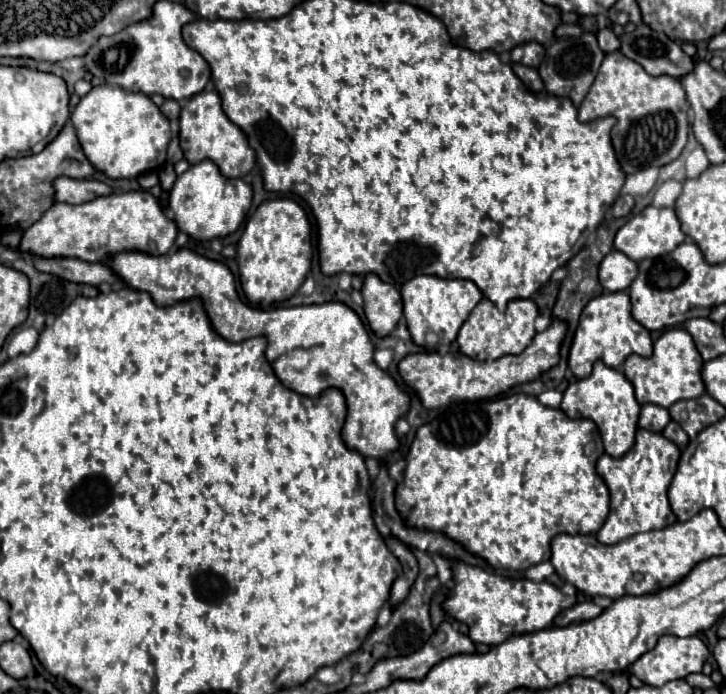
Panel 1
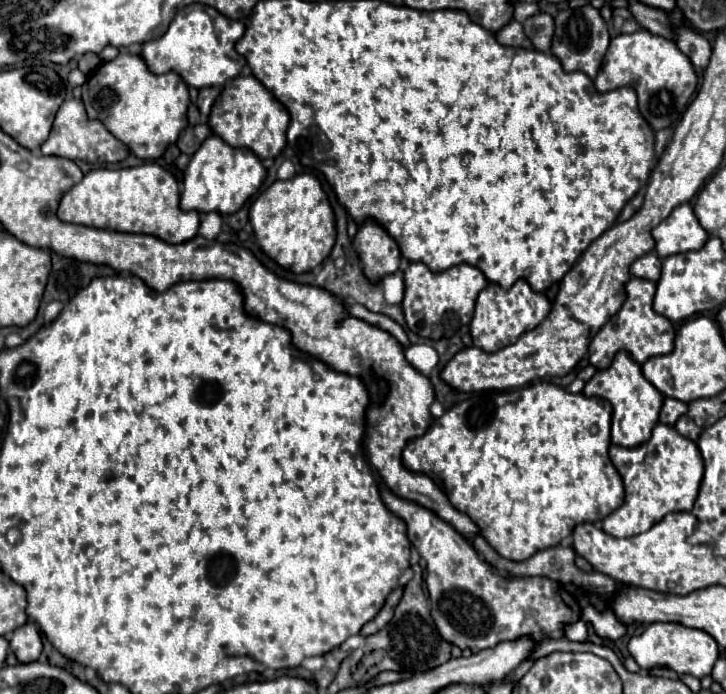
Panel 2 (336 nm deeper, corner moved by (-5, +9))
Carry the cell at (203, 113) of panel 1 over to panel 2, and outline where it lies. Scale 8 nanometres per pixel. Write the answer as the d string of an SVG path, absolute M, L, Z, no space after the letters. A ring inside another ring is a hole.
M238 76L230 80L216 104L212 106L212 114L208 120L212 132L216 132L224 142L234 148L250 148L258 158L276 158L286 144L286 130L290 124L288 110L272 96L270 90L254 76Z

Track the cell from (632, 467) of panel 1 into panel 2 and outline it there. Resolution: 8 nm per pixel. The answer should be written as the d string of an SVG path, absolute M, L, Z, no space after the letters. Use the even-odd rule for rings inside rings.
M656 424L652 438L636 448L610 446L610 460L626 488L624 504L602 520L602 528L610 536L636 536L650 530L670 512L692 510L704 476L704 464L698 446L680 436L672 426Z

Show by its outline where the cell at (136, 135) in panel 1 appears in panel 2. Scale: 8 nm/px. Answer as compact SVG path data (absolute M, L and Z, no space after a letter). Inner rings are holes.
M120 52L114 60L102 62L86 80L82 102L84 102L90 118L100 120L118 140L122 140L142 160L160 158L168 150L168 146L176 144L178 134L188 126L186 112L188 112L188 104L190 104L190 94L188 94L186 82L176 72L152 74L146 66L146 60L140 54Z

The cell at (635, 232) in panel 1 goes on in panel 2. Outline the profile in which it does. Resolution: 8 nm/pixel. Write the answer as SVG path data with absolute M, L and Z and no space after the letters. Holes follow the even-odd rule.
M690 204L676 206L672 214L652 230L652 236L656 240L654 250L660 258L700 250L708 240L708 232L700 226Z

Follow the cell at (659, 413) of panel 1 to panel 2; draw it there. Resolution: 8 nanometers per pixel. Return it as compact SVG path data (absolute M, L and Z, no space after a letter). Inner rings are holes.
M666 398L664 400L664 406L660 410L660 422L662 424L668 424L668 426L674 426L676 420L680 416L684 416L688 412L688 404L682 402L682 400L676 400L676 398Z

